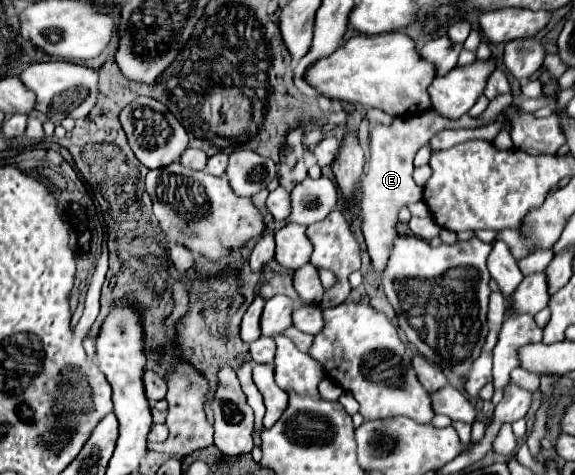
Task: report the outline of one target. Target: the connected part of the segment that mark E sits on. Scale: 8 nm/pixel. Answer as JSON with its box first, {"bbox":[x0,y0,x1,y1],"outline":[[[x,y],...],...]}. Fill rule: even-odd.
{"bbox":[360,94,512,274],"outline":[[[500,94],[494,100],[490,100],[488,108],[478,116],[466,122],[466,116],[458,120],[442,120],[436,112],[422,112],[422,114],[408,114],[398,116],[390,126],[376,126],[372,130],[372,154],[368,154],[368,176],[362,180],[362,200],[360,200],[360,216],[362,216],[362,234],[366,238],[368,254],[372,258],[374,270],[380,274],[386,264],[386,256],[390,252],[390,242],[396,234],[396,222],[398,222],[398,210],[410,202],[418,202],[422,198],[422,188],[416,186],[412,178],[412,160],[414,154],[428,144],[428,140],[444,130],[444,128],[478,128],[494,122],[494,116],[510,104],[512,94]],[[372,156],[372,166],[370,166]]]}

